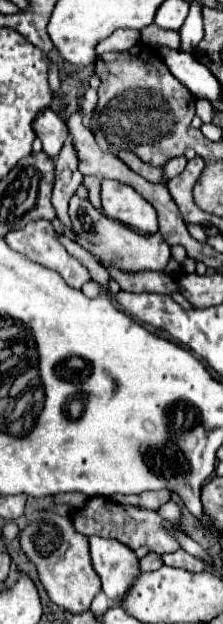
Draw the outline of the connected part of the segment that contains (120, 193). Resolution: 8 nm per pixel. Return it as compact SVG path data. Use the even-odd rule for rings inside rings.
M102 181L102 209L110 219L116 219L136 231L156 233L158 219L156 209L138 195L132 187L120 181Z

